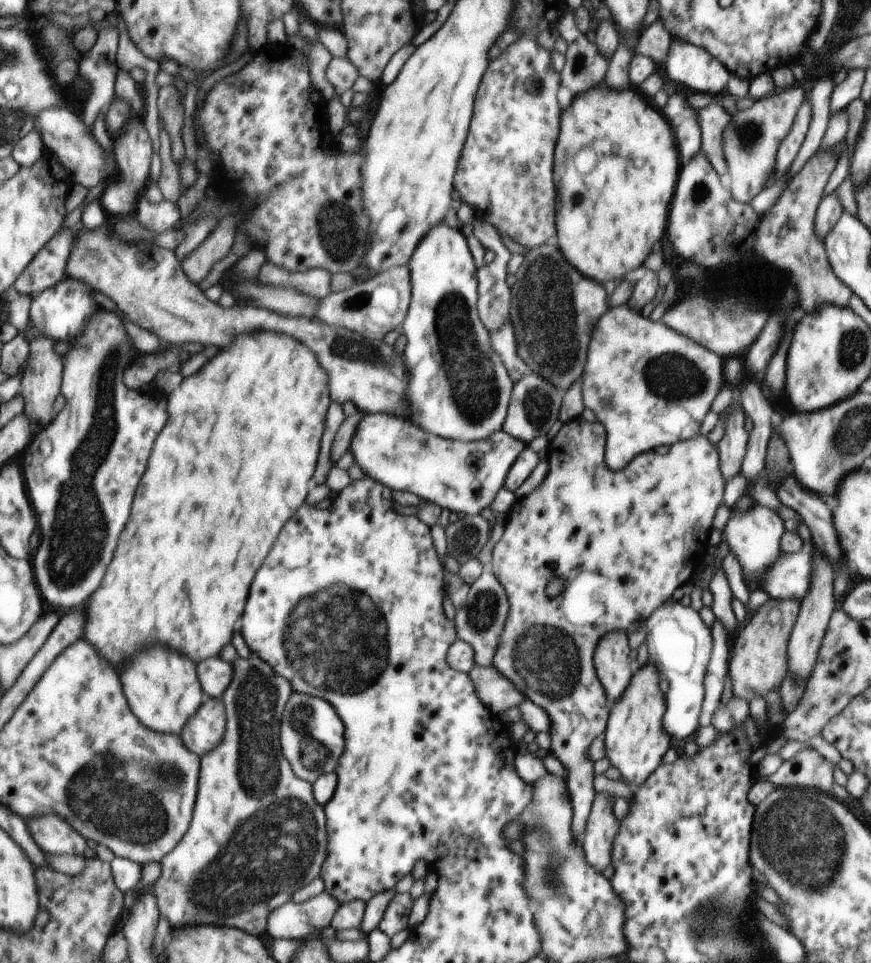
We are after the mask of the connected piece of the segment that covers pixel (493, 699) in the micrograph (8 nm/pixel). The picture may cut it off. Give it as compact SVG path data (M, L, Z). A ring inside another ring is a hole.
M492 666L475 667L470 669L469 675L479 702L494 715L507 708L519 707L524 700L523 694Z

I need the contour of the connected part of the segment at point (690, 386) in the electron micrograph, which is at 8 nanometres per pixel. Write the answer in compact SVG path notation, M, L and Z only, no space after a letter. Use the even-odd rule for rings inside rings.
M627 306L605 310L603 318L599 316L597 322L599 326L595 326L595 334L591 336L586 350L585 372L579 378L579 384L583 406L594 412L597 421L606 429L606 465L611 470L621 470L638 454L699 436L699 424L709 412L709 404L723 384L721 358L705 346L699 346L694 339L691 342L691 338L673 332L665 322L645 320L640 313L629 312ZM595 360L597 392L607 400L609 406L595 406Z

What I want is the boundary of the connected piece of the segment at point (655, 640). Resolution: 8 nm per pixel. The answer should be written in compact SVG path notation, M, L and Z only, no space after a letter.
M678 598L663 602L644 621L648 661L658 668L660 676L669 684L663 727L675 738L678 749L697 730L699 710L703 702L703 676L711 656L711 634L699 614L691 607L682 606Z

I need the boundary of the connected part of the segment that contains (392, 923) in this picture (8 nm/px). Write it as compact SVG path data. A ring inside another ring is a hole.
M395 891L377 926L387 938L391 938L395 932L405 930L408 927L408 916L413 903L414 901L409 896L409 893L397 893Z

